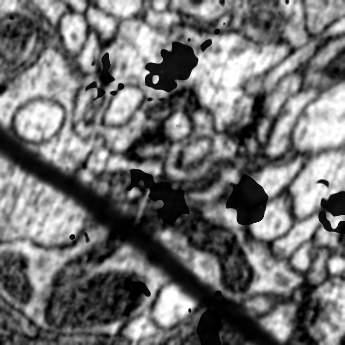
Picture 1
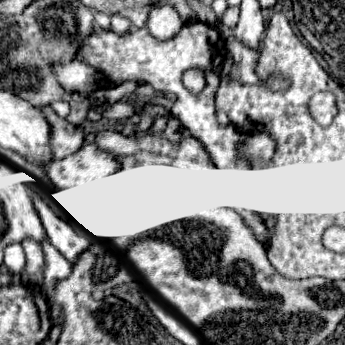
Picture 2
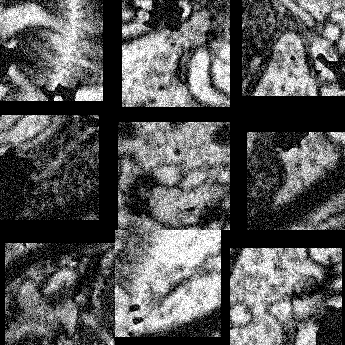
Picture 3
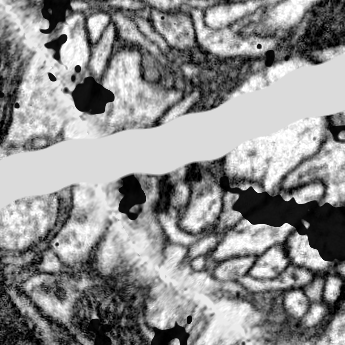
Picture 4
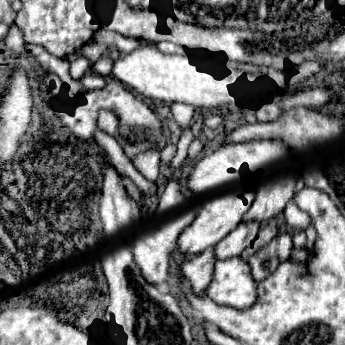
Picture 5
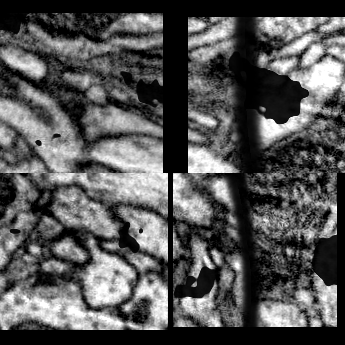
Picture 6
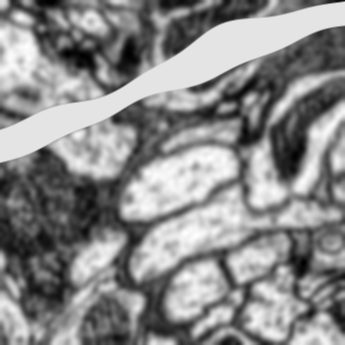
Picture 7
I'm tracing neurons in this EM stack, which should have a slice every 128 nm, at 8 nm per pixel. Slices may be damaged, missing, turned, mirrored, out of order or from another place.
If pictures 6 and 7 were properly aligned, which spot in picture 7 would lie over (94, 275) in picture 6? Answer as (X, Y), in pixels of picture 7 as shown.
(273, 312)

